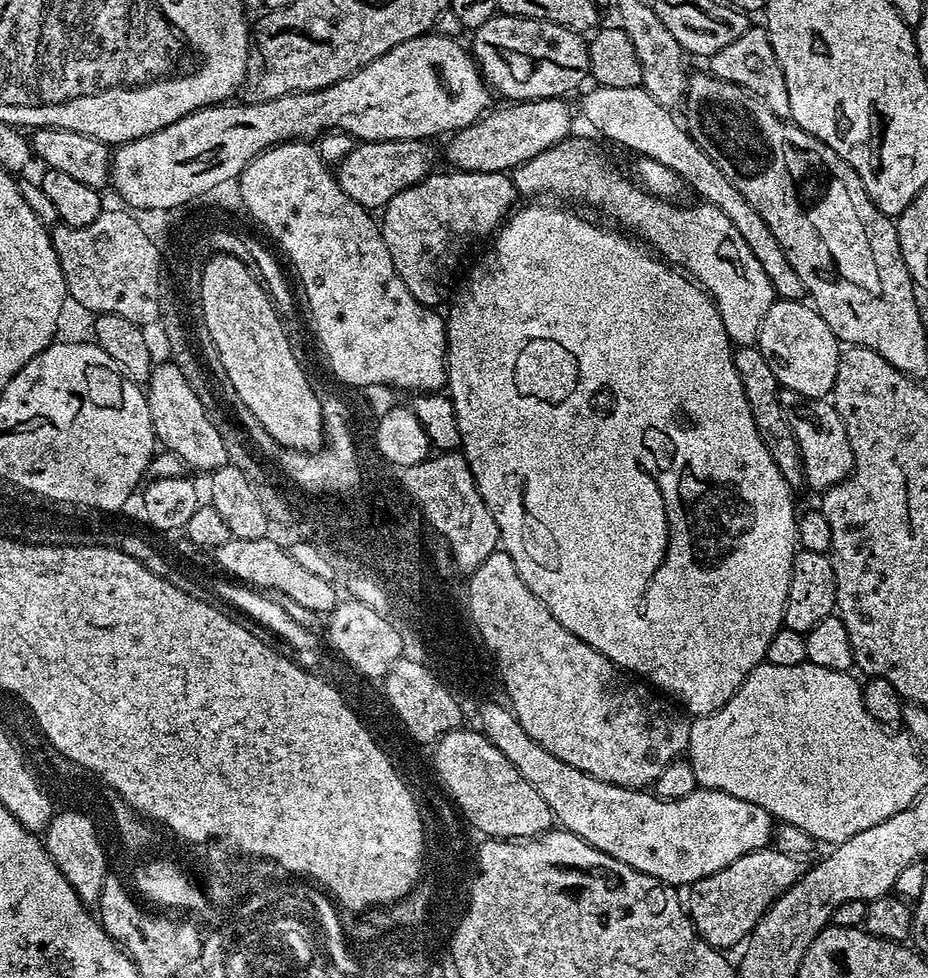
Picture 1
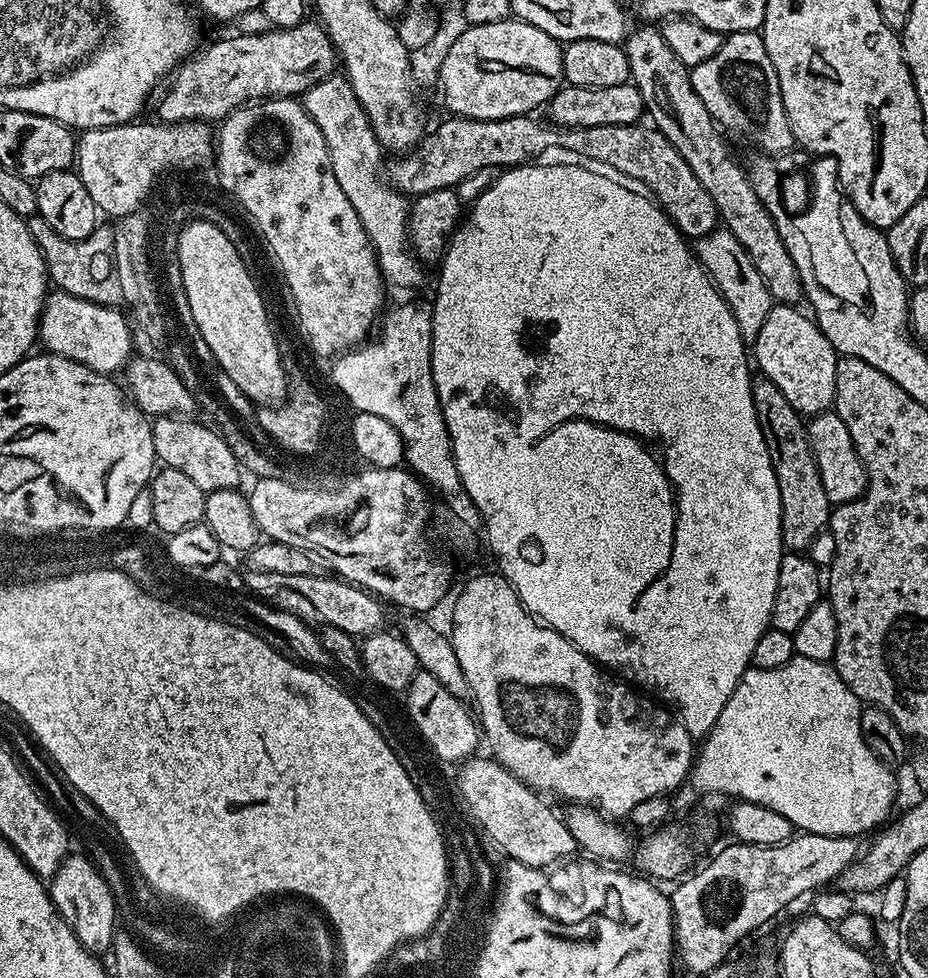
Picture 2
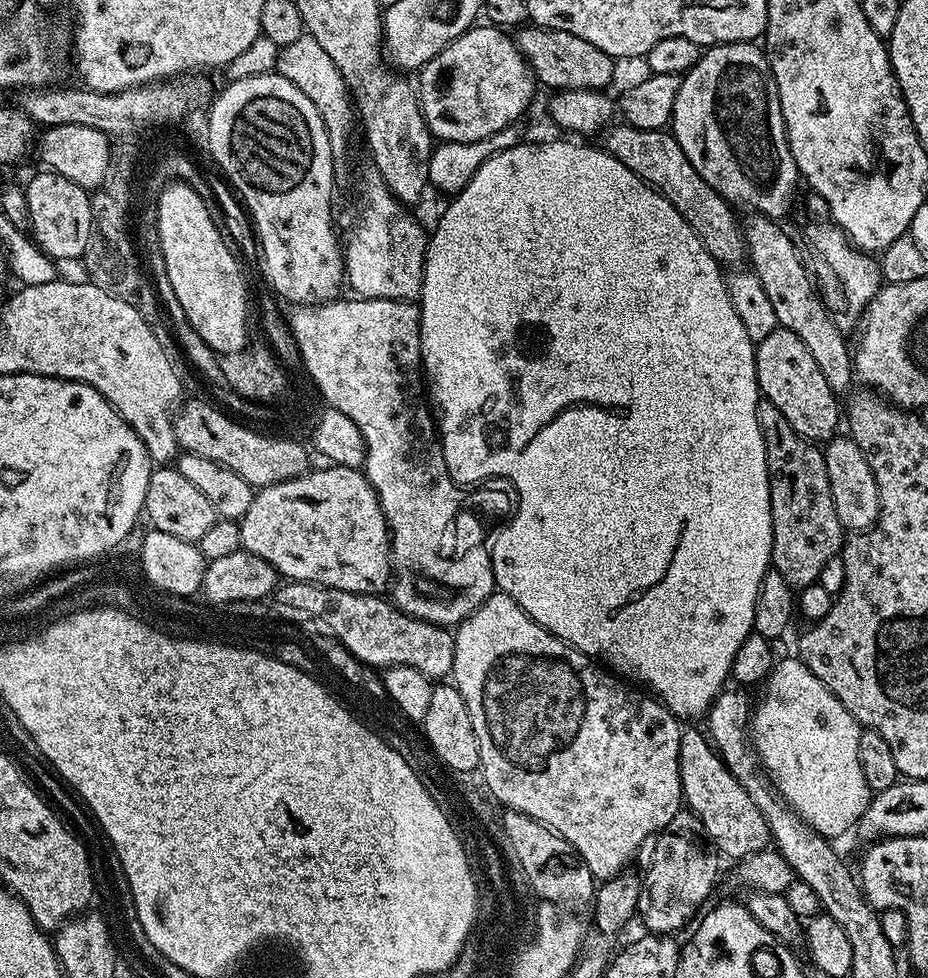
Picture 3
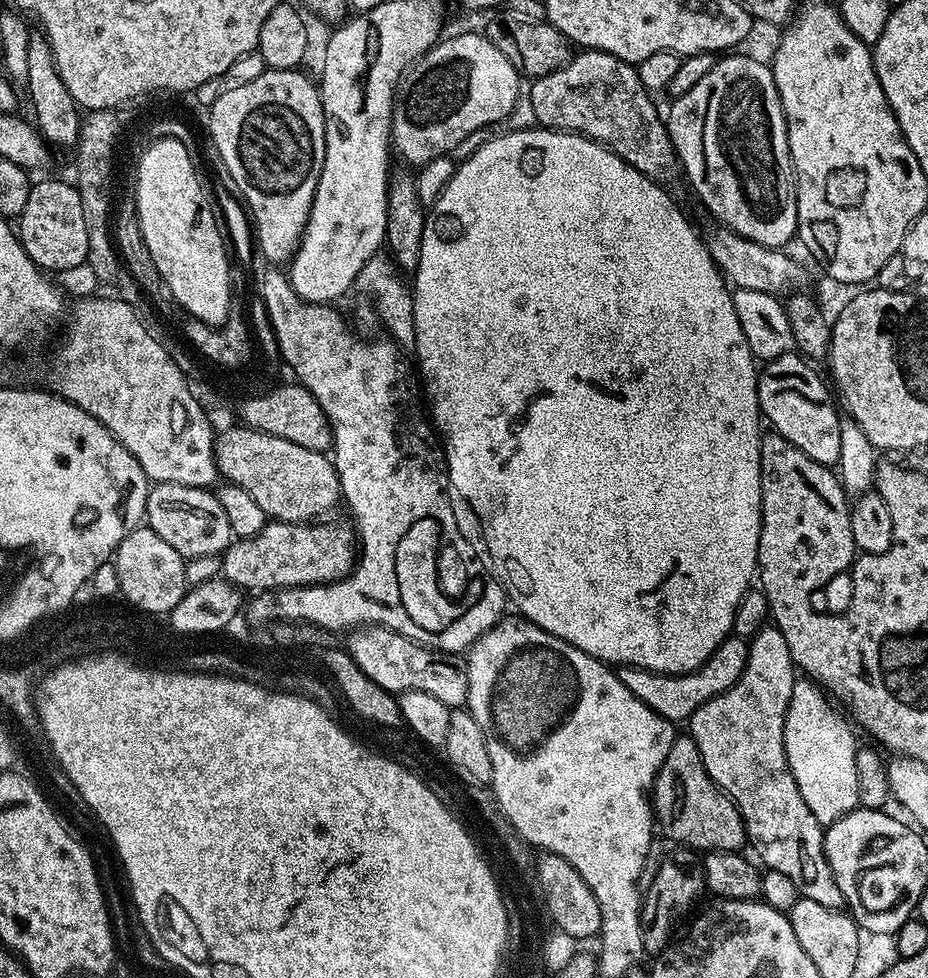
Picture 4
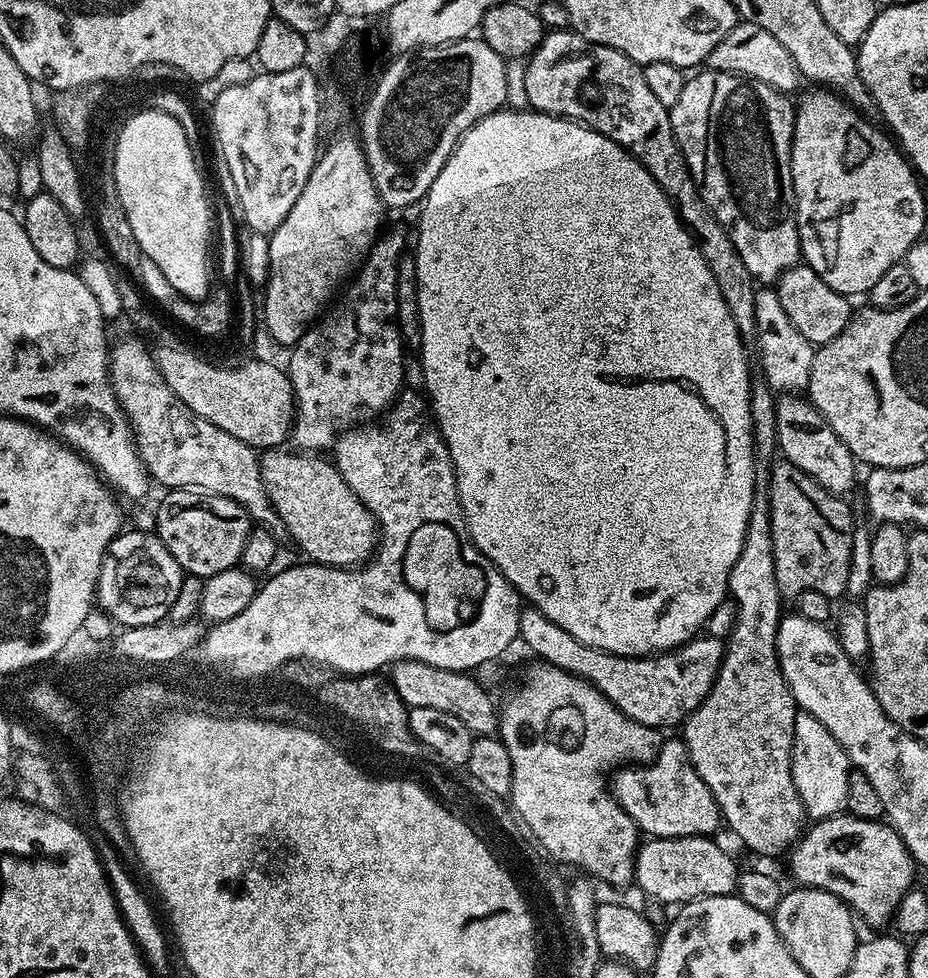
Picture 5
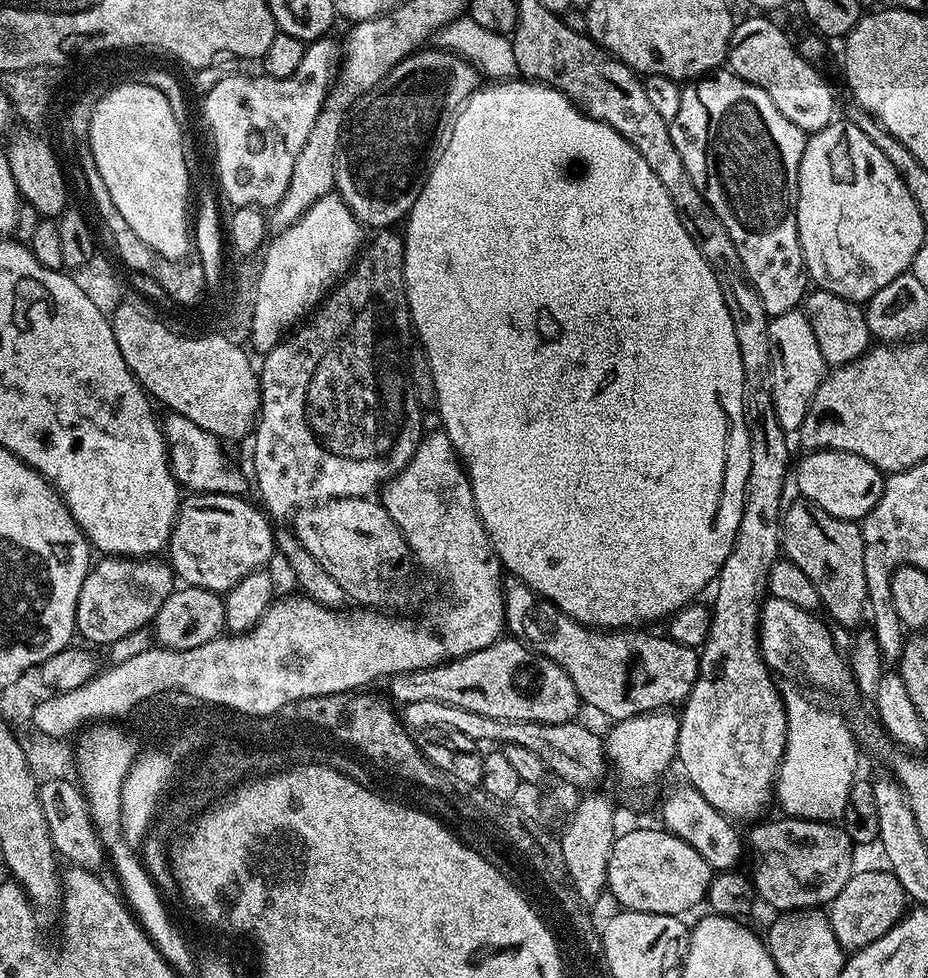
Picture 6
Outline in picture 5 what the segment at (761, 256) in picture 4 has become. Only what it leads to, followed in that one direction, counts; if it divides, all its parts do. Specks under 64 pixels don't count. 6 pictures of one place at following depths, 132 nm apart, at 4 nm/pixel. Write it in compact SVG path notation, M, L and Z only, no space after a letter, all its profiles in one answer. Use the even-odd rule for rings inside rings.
M803 262L787 268L775 281L774 290L778 294L778 302L782 302L782 310L786 310L786 318L794 322L794 330L798 330L798 334L802 334L802 338L806 338L813 346L838 338L854 315L853 301L826 286L818 273Z

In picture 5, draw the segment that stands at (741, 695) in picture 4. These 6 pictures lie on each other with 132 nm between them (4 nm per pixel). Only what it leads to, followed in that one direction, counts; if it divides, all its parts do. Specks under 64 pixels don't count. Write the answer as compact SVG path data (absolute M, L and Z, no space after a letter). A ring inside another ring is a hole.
M756 378L752 380L752 389L750 390L750 440L754 445L754 475L756 477L756 491L750 500L750 518L746 526L746 534L744 535L744 545L742 546L742 554L738 554L738 562L732 564L732 569L728 575L728 596L734 603L736 603L736 621L734 622L734 630L728 635L728 639L724 645L724 661L716 675L714 686L710 690L710 694L706 694L706 698L700 703L697 708L692 711L691 716L688 717L686 723L683 725L682 739L688 746L688 753L692 759L693 766L698 770L698 774L702 778L702 782L706 782L706 786L710 786L710 794L714 794L714 801L720 807L720 815L725 825L729 824L732 827L732 832L749 848L752 852L757 852L760 856L780 856L789 851L795 845L796 841L804 835L806 831L806 813L804 811L804 804L800 800L798 790L794 786L794 778L792 777L792 743L794 742L794 730L796 729L796 721L798 719L798 707L793 698L790 686L787 685L786 678L783 677L783 672L779 666L779 656L776 653L776 635L778 634L779 624L782 617L782 610L780 610L780 603L782 597L778 590L778 582L774 578L774 546L772 545L772 535L770 534L770 506L768 505L768 474L778 456L778 422L776 421L776 401L777 397L774 395L774 390L768 385L768 381L763 378Z

